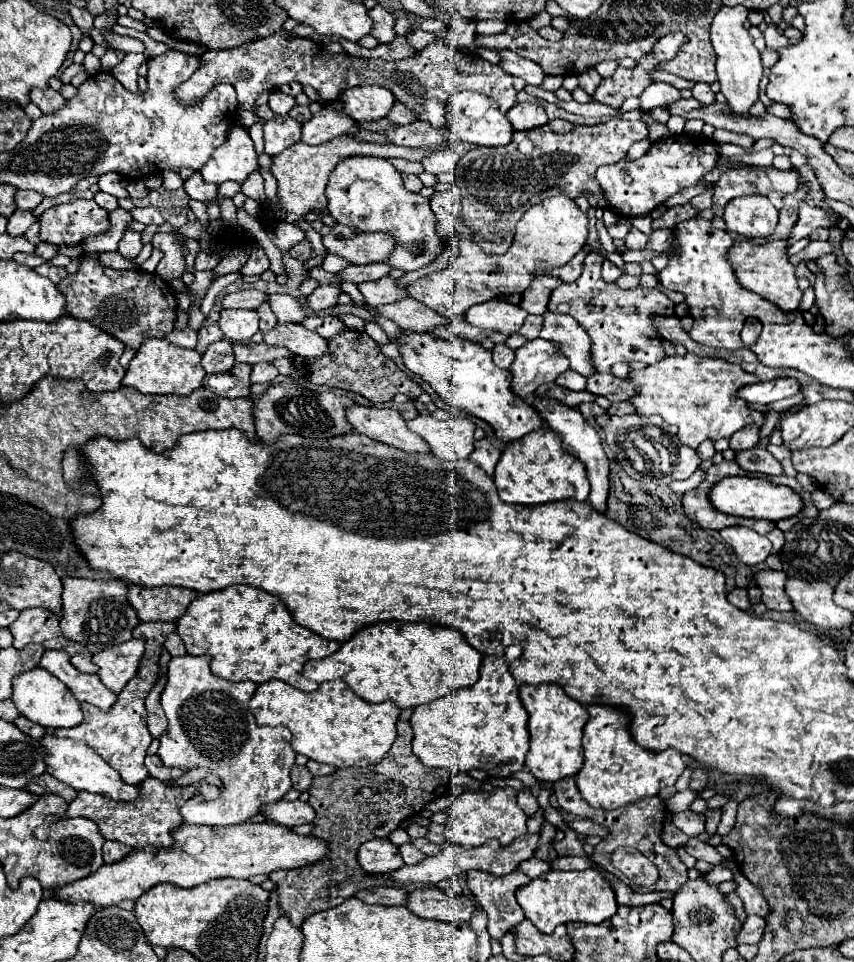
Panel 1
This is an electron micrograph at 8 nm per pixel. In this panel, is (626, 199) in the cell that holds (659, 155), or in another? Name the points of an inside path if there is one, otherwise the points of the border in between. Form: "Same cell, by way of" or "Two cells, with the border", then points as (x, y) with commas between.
Same cell, by way of (645, 191), (642, 198)

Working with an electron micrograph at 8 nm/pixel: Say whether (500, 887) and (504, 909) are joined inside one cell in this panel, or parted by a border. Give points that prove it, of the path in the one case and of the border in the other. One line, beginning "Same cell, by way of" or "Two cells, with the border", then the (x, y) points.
Same cell, by way of (496, 898)

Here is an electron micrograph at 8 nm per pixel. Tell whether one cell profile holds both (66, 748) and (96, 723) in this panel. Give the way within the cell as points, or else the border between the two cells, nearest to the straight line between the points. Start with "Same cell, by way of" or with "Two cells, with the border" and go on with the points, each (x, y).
Two cells, with the border (53, 729), (54, 734), (60, 738), (73, 738), (74, 740), (88, 743), (88, 746), (104, 762), (107, 762), (120, 774), (126, 784), (138, 785)

